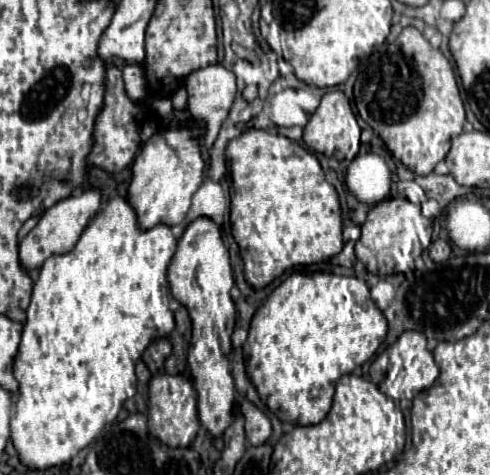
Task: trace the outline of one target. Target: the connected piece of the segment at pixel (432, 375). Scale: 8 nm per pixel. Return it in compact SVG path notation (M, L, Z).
M403 332L399 340L377 355L371 363L371 382L388 397L397 401L403 398L413 400L421 390L427 390L439 376L439 368L433 354L427 350L427 340L421 332Z

